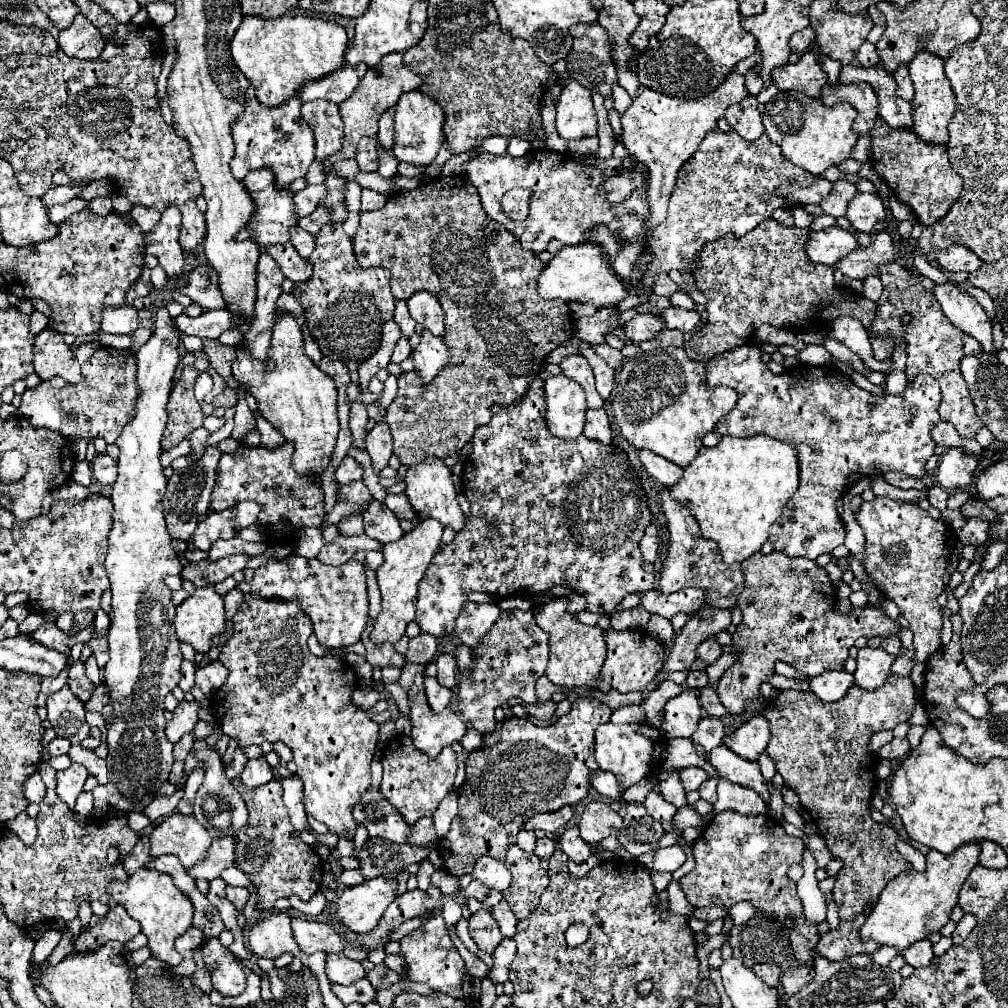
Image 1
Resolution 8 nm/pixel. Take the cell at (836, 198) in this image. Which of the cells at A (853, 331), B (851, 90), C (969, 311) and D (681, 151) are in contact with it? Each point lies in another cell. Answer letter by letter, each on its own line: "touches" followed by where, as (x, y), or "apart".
A: apart
B: apart
C: apart
D: apart

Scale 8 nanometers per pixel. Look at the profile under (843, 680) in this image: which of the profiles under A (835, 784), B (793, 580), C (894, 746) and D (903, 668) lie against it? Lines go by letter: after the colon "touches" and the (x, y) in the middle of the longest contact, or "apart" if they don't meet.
A: touches (831, 701)
B: touches (825, 671)
C: apart
D: apart

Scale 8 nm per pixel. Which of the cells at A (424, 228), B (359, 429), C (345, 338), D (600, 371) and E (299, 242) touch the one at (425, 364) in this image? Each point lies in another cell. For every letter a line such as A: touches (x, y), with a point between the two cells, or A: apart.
A: touches (440, 370)
B: apart
C: apart
D: apart
E: apart

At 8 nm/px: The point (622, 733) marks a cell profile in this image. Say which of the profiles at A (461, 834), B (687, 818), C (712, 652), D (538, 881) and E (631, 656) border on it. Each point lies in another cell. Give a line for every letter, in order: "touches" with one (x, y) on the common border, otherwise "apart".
A: touches (594, 742)
B: apart
C: apart
D: apart
E: apart

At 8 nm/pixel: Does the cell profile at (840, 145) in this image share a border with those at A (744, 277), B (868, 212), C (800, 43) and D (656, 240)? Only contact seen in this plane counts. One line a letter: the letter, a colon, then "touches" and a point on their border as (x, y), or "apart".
A: apart
B: apart
C: apart
D: touches (787, 158)

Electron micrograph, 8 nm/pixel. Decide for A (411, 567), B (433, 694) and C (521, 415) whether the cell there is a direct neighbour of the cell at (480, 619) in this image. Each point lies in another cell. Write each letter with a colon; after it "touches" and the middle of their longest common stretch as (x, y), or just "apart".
A: apart
B: apart
C: touches (457, 616)

